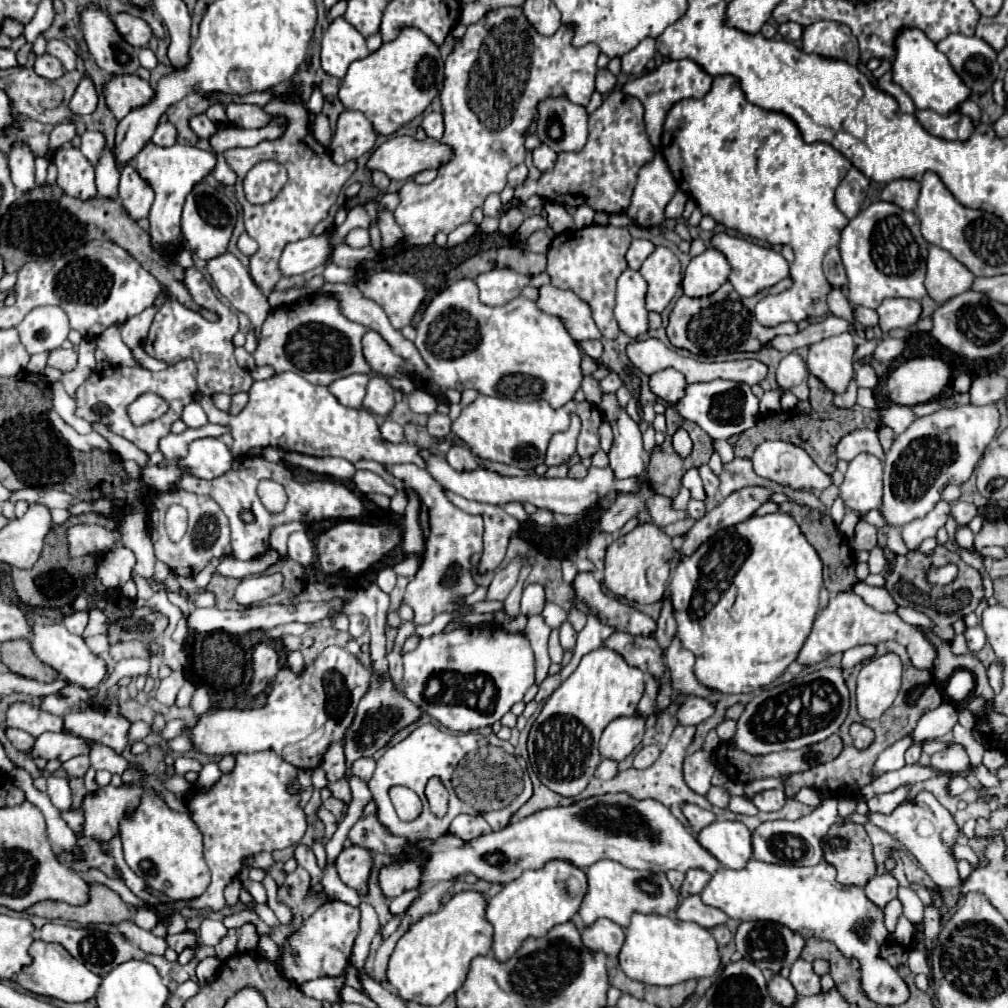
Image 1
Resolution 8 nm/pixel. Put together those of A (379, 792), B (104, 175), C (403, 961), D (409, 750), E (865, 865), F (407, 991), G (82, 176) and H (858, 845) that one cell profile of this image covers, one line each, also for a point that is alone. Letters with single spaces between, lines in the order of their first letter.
A D
B
C F
E H
G

